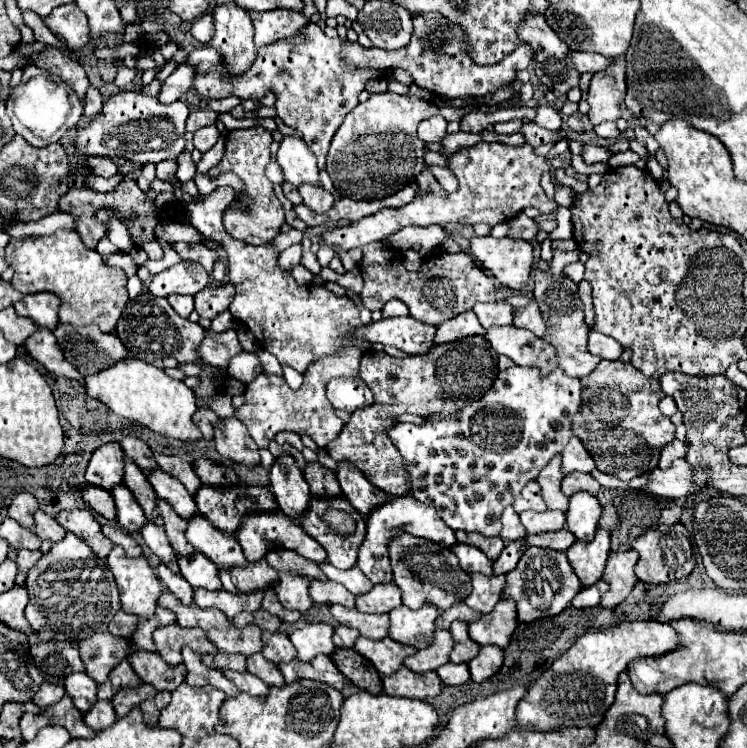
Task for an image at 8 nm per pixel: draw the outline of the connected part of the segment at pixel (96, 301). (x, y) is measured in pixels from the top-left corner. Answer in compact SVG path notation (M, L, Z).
M56 230L52 236L10 238L6 260L14 268L10 284L22 294L54 292L60 298L60 322L84 326L96 324L102 332L112 332L128 300L126 274L122 268L108 266L96 250L84 246L76 230Z

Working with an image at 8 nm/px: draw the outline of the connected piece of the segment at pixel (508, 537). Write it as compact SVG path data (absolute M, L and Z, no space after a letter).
M508 506L508 508L504 508L504 512L502 512L502 532L500 532L500 536L504 538L504 542L508 544L508 542L512 542L512 540L520 540L520 538L524 538L528 532L526 532L526 528L520 524L520 518L518 518L518 514L514 512L514 508L512 506Z

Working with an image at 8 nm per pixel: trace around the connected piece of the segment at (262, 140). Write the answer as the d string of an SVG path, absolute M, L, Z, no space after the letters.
M254 126L246 130L230 130L226 136L226 152L222 162L208 172L210 178L220 176L222 172L234 172L244 182L242 194L250 196L252 202L244 206L244 210L226 210L224 224L232 236L248 244L264 244L276 238L280 234L280 226L284 224L282 202L276 198L272 182L264 174L266 164L270 162L270 142L272 142L272 134L262 126Z

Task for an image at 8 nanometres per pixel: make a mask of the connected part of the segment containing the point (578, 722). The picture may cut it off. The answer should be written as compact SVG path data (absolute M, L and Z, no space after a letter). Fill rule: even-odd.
M656 620L626 622L608 630L586 632L536 682L528 686L528 694L520 700L516 710L518 726L542 732L570 726L596 728L604 720L606 710L614 704L620 672L628 670L632 660L660 656L676 648L676 630L670 624Z

